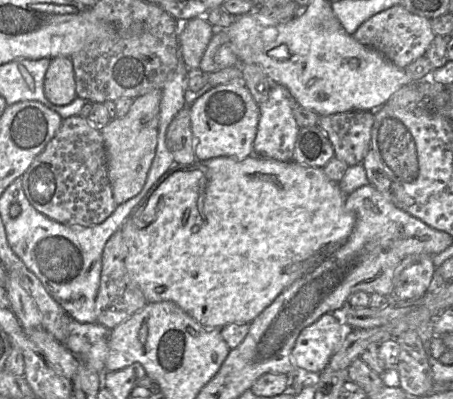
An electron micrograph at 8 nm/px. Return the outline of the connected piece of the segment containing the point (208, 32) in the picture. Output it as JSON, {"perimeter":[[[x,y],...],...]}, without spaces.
{"perimeter":[[[204,16],[181,23],[179,54],[189,70],[199,68],[200,60],[212,38],[214,29]]]}

